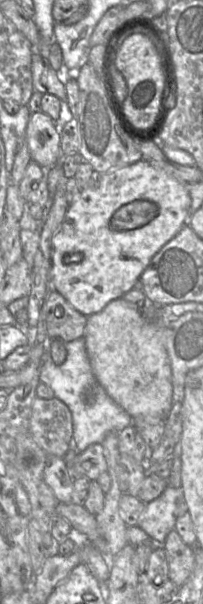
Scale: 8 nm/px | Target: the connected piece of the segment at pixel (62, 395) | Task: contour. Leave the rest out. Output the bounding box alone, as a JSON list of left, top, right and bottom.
[39,338,133,454]

